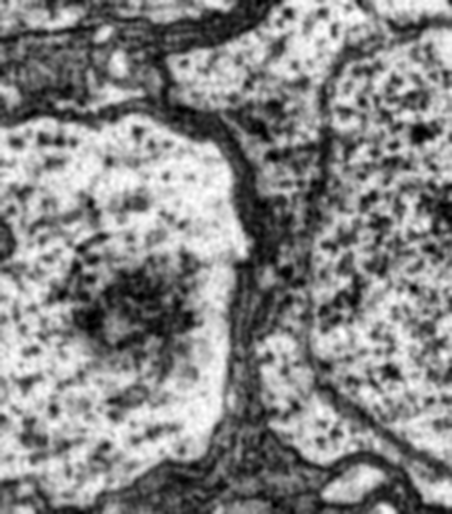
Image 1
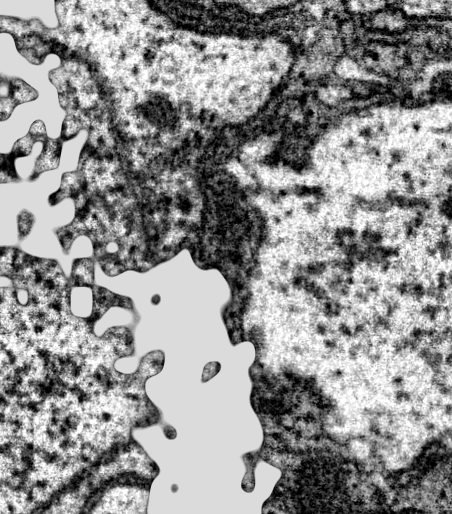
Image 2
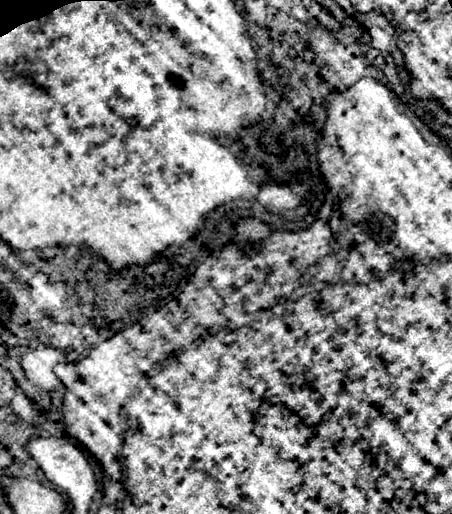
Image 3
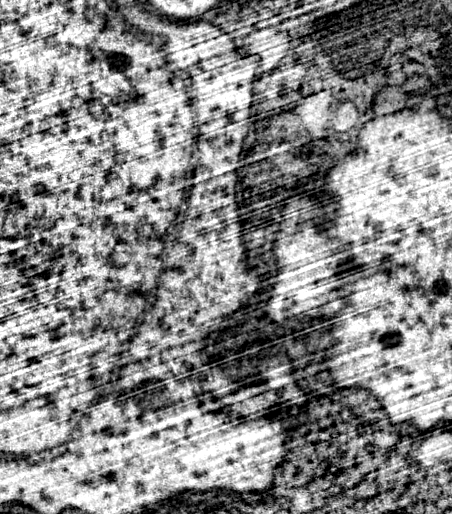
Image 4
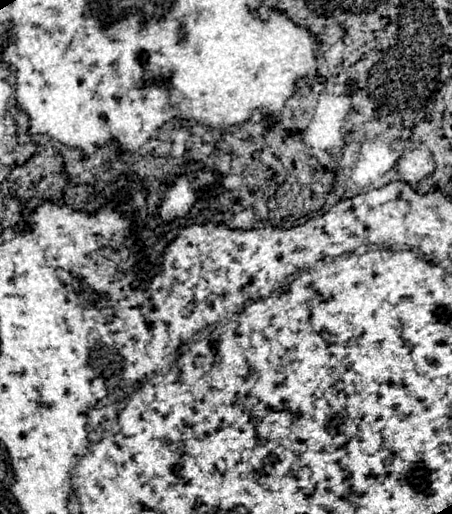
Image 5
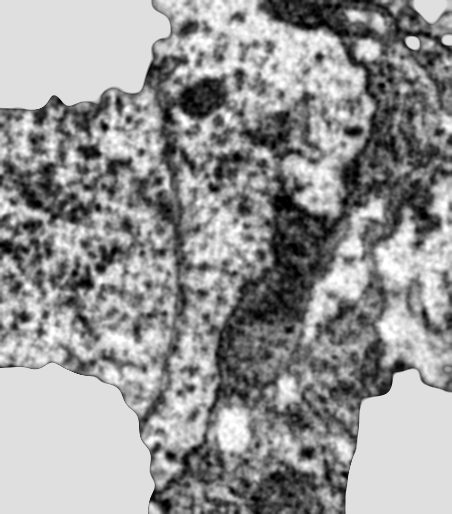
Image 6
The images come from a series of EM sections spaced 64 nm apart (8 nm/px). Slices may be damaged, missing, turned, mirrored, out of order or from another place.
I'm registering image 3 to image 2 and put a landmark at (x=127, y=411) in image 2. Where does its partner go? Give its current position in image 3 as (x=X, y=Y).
(x=154, y=424)

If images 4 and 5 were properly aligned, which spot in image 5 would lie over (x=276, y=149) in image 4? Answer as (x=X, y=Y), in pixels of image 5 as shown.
(x=317, y=181)

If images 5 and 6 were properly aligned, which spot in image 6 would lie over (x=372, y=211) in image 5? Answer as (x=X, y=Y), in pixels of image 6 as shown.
(x=189, y=407)

